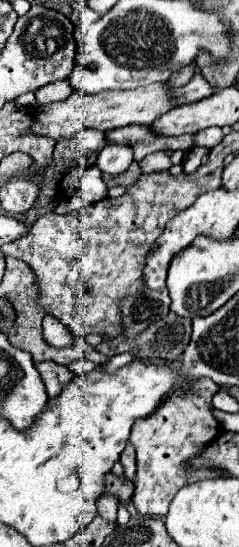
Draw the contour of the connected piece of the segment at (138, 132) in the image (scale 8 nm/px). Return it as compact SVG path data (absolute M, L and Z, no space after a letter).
M124 126L118 130L112 130L106 134L108 142L124 142L134 148L134 160L142 160L146 154L156 150L190 150L194 146L194 134L182 134L182 136L160 136L150 126Z

